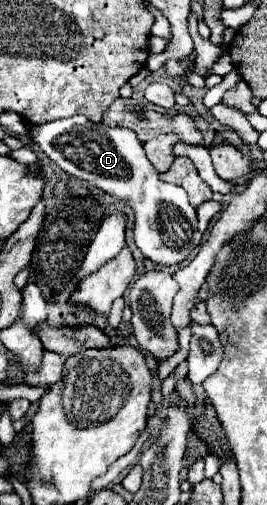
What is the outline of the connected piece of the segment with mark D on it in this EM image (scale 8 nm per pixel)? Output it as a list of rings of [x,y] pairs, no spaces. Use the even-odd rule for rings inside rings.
[[[84,116],[48,122],[48,124],[42,124],[42,126],[34,128],[34,130],[28,128],[28,132],[36,140],[40,150],[54,164],[58,164],[68,176],[88,180],[96,188],[100,188],[102,192],[108,192],[110,196],[118,198],[120,202],[128,202],[128,206],[134,212],[134,242],[146,258],[150,258],[156,264],[162,264],[162,266],[174,266],[174,264],[184,262],[196,250],[196,246],[202,240],[202,234],[200,234],[198,224],[196,224],[196,210],[190,206],[184,188],[178,188],[178,186],[172,186],[172,184],[160,180],[160,172],[148,160],[144,144],[138,140],[136,132],[132,132],[124,126],[110,128],[102,122],[94,124]]]

